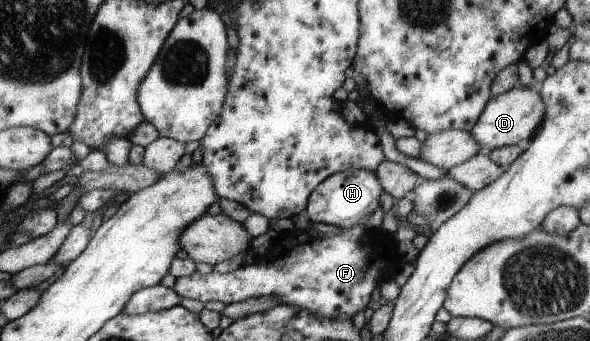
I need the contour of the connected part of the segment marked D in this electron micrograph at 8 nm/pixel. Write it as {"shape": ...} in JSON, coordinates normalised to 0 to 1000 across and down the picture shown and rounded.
{"shape":[[[869,252],[866,261],[842,279],[842,284],[829,287],[797,387],[812,431],[815,431],[817,446],[832,443],[849,428],[876,422],[883,413],[897,413],[908,378],[915,372],[924,337],[922,326],[922,296],[908,264],[908,252],[903,258]]]}

